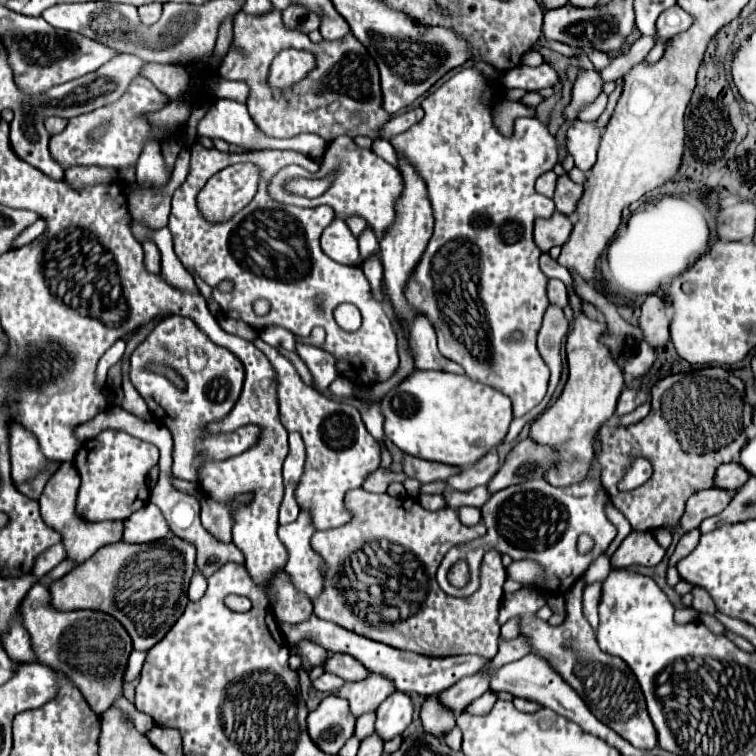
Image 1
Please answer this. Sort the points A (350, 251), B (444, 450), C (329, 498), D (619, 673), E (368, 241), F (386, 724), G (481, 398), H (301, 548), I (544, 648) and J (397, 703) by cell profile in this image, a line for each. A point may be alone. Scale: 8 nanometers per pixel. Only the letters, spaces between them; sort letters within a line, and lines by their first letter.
A
B G
C
D I
E
F J
H

